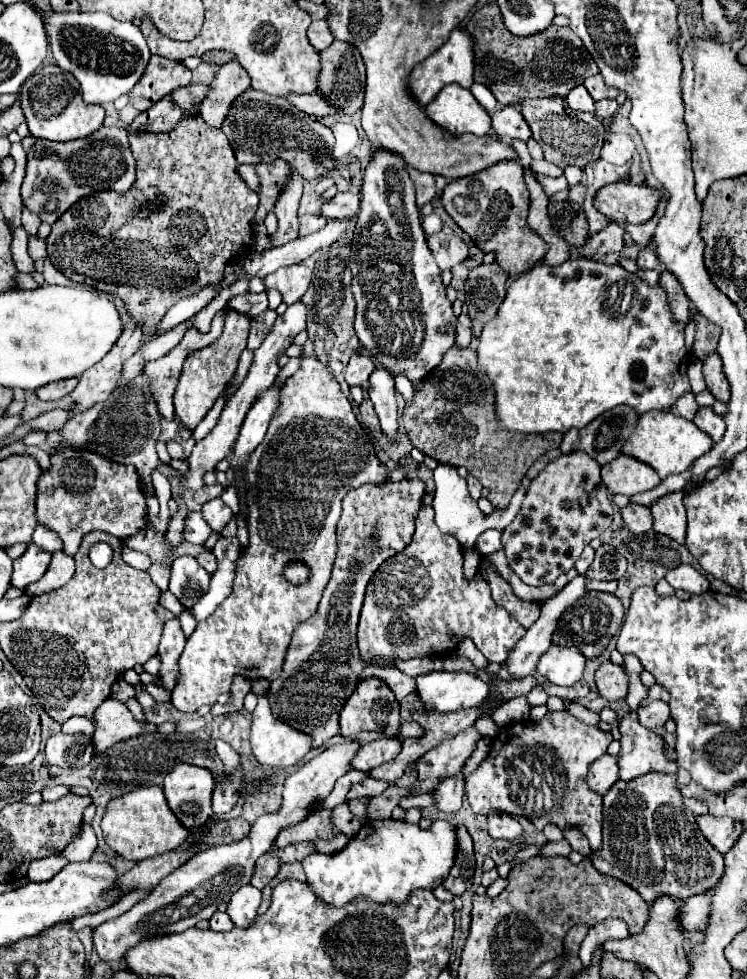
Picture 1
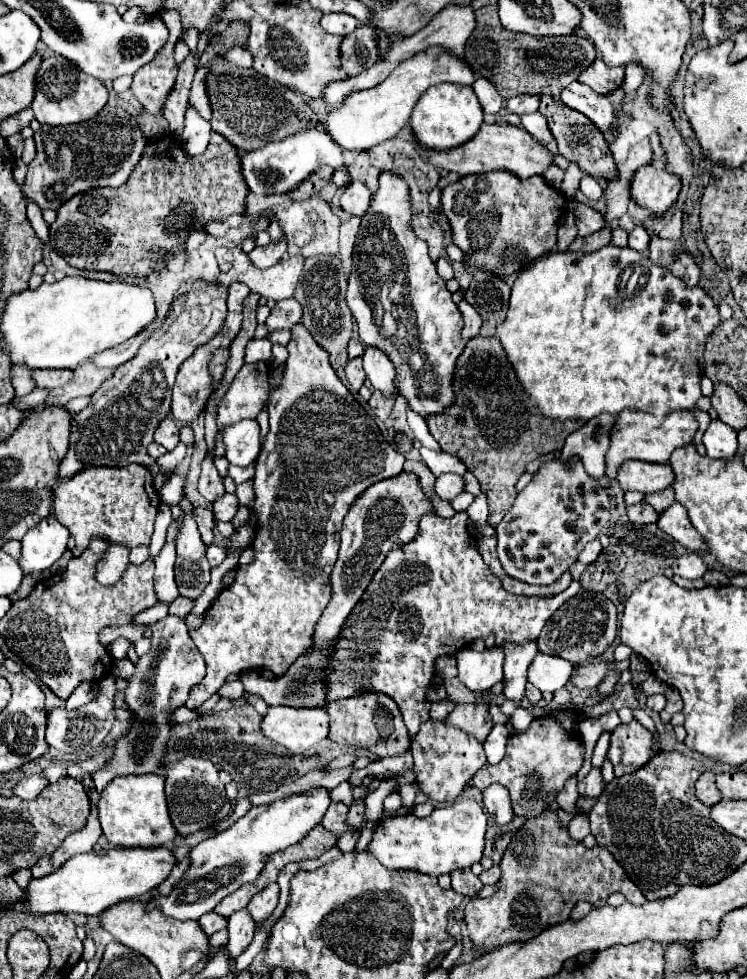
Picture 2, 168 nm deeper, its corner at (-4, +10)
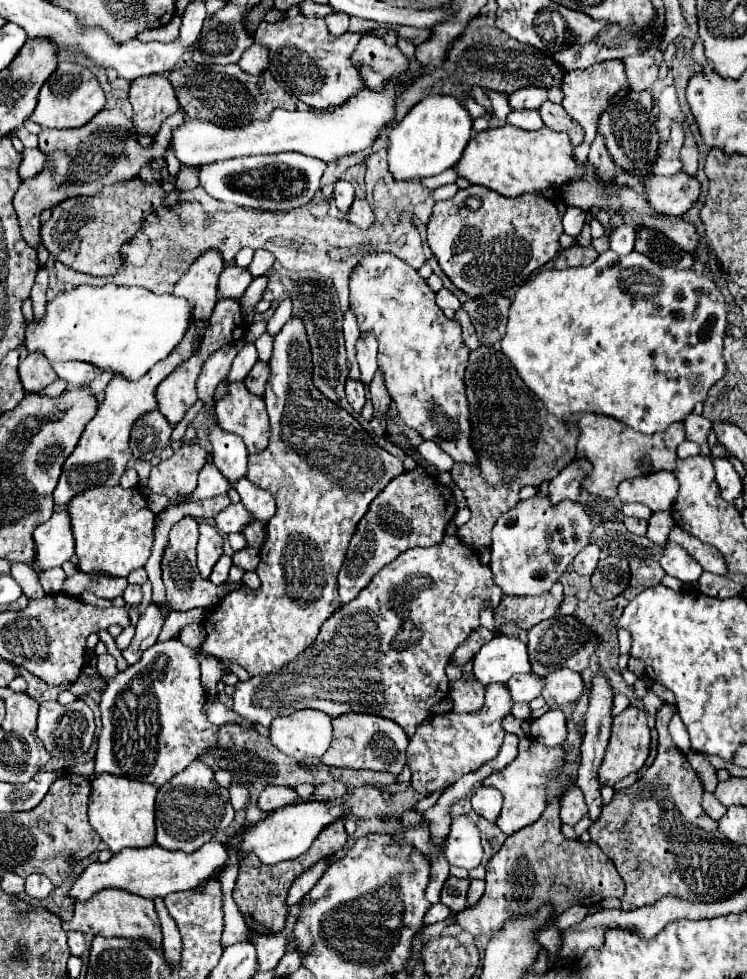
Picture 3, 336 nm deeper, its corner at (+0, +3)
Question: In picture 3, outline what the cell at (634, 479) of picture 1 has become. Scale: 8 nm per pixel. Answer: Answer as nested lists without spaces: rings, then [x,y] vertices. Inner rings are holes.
[[[670,471],[632,477],[618,485],[618,499],[622,503],[642,503],[652,511],[670,509],[676,499],[676,493],[678,481]]]

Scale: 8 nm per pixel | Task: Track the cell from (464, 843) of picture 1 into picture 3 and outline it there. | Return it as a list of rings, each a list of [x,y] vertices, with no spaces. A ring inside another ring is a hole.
[[[448,877],[442,889],[442,903],[452,909],[452,913],[460,913],[466,907],[466,893],[468,893],[468,879]]]

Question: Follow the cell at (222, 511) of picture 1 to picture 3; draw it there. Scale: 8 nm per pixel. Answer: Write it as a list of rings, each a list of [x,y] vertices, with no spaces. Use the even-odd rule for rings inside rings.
[[[238,503],[238,505],[228,505],[226,509],[222,509],[214,521],[216,521],[216,527],[224,533],[240,533],[242,527],[248,525],[252,519],[254,515],[248,513],[242,503]]]

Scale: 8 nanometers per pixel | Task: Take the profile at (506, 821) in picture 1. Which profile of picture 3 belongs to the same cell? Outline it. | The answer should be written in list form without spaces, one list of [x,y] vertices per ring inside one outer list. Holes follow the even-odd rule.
[[[478,787],[474,797],[472,797],[472,809],[482,815],[484,819],[488,819],[490,823],[494,823],[500,815],[500,809],[502,809],[502,793],[498,789],[492,789],[492,787]]]

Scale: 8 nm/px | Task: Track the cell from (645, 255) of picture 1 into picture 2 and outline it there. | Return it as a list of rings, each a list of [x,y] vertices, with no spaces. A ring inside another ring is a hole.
[[[634,226],[634,230],[628,232],[628,246],[640,252],[648,252],[648,244],[650,244],[650,236],[642,226]]]

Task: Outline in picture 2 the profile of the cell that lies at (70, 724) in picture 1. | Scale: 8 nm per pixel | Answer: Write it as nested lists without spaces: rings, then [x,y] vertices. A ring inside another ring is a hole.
[[[84,682],[84,684],[76,686],[74,692],[70,694],[70,698],[66,700],[66,708],[74,710],[74,708],[78,708],[80,704],[90,702],[92,698],[96,698],[96,688],[98,688],[96,682]]]

